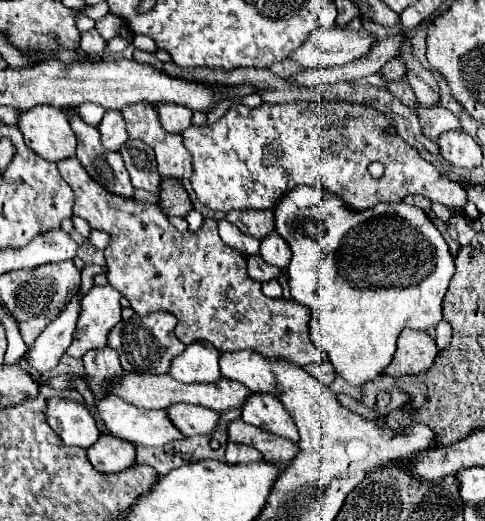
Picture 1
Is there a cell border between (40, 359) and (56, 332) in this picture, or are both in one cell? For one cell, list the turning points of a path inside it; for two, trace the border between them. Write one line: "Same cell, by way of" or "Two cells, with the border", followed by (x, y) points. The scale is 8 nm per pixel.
Same cell, by way of (45, 344)

